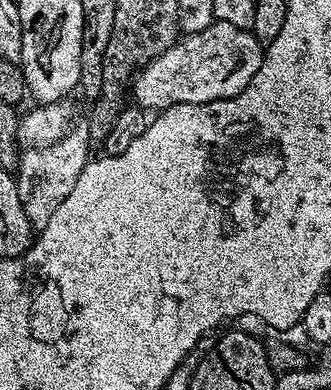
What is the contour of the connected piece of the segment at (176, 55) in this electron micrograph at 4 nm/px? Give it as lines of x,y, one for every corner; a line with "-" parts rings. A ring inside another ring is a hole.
214,21
209,27
202,29
202,33
177,38
176,44
166,49
166,53
154,57
144,67
139,68
130,84
130,95
131,98
132,95
136,98
133,100
139,106
145,109
153,107
153,112
156,113
179,103
209,103
215,99
233,99
246,89
246,85
250,85
254,73
258,73
264,60
264,52
265,48
251,30

